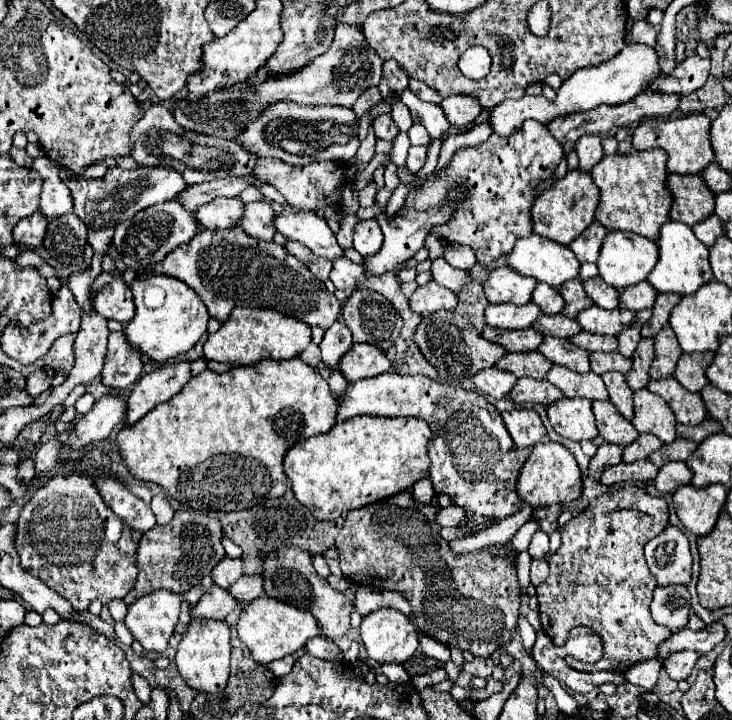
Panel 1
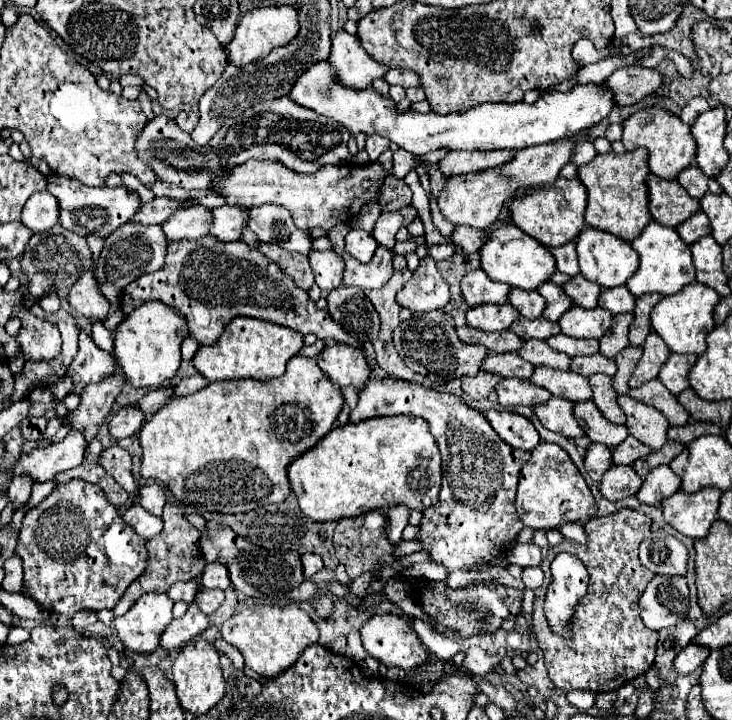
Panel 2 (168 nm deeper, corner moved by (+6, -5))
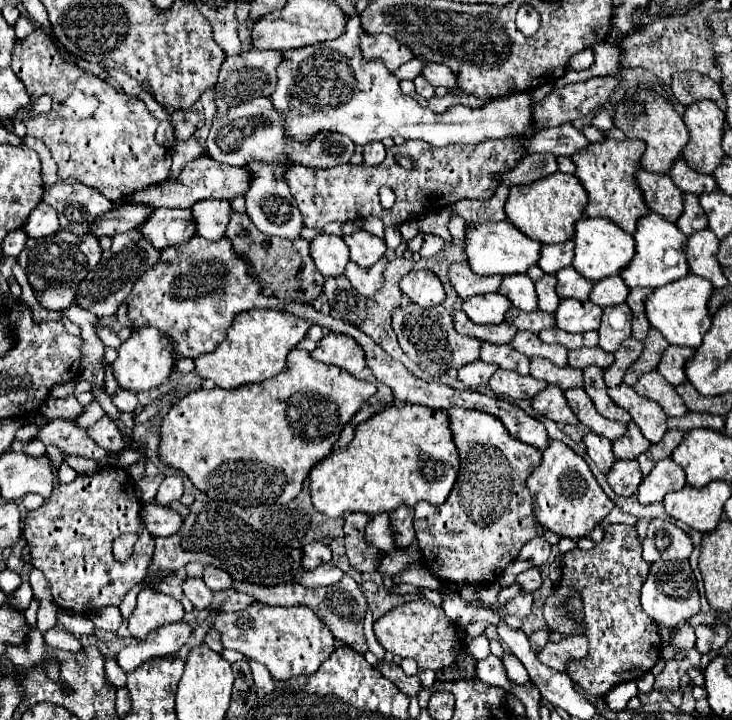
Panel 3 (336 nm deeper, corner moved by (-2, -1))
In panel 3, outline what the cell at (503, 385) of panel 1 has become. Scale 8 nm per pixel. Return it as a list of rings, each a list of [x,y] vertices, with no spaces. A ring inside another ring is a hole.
[[[481,359],[475,361],[475,363],[469,363],[469,365],[463,365],[459,371],[457,371],[457,379],[463,381],[467,387],[481,387],[481,385],[487,385],[489,377],[497,371],[495,365],[489,365],[489,363],[483,363]]]

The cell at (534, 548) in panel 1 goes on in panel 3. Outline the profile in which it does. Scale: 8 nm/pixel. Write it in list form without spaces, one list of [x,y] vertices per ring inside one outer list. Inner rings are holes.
[[[535,537],[535,539],[531,539],[529,543],[523,545],[523,549],[519,553],[519,559],[531,561],[535,567],[539,567],[539,565],[547,563],[549,553],[551,553],[551,545],[543,537]]]

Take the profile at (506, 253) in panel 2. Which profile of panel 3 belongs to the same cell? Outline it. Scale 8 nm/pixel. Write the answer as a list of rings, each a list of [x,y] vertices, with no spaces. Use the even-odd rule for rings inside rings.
[[[487,221],[469,223],[465,229],[465,255],[471,271],[477,275],[513,275],[525,273],[531,265],[539,261],[541,245],[527,235],[521,235],[509,221]]]

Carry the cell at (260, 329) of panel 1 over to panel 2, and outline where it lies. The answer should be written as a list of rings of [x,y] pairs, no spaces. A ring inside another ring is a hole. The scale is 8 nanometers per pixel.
[[[235,317],[217,339],[217,343],[199,347],[193,357],[195,369],[207,377],[207,381],[223,379],[275,379],[285,373],[285,365],[295,357],[303,347],[303,335],[277,323],[253,319],[253,317]]]

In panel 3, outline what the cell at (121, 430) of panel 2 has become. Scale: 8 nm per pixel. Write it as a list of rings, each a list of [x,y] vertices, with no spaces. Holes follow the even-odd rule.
[[[103,415],[95,425],[91,425],[87,429],[87,435],[91,435],[91,439],[95,439],[95,443],[99,443],[99,447],[103,447],[107,451],[119,453],[125,447],[115,421],[109,419],[107,415]]]

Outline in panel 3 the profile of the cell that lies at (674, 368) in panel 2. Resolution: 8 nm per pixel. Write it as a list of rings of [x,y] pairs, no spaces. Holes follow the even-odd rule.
[[[669,345],[665,353],[661,355],[661,361],[657,365],[657,371],[673,385],[677,387],[679,383],[685,383],[685,361],[693,355],[691,347],[679,347],[679,345]]]

